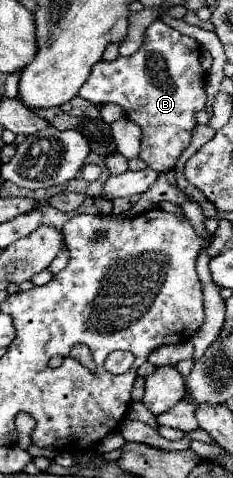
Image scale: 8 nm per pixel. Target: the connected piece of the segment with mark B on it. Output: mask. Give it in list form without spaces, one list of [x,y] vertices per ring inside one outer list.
[[[156,19],[146,29],[138,53],[114,61],[98,61],[78,95],[94,105],[120,105],[130,119],[142,127],[144,139],[140,141],[140,159],[158,173],[168,171],[190,143],[190,131],[196,125],[194,111],[204,109],[206,103],[206,79],[200,67],[200,53],[196,39]]]

